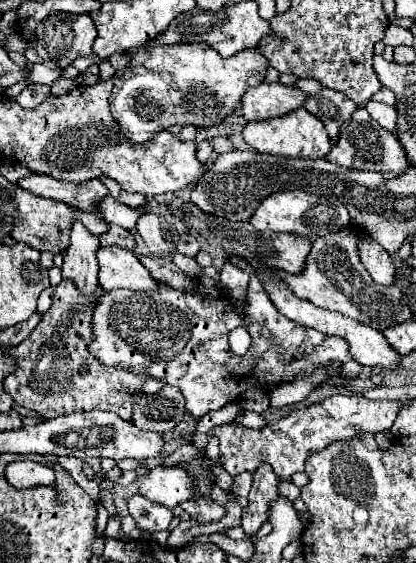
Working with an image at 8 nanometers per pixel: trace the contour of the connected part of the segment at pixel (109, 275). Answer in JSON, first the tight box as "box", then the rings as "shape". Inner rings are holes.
{"box":[99,247,157,291],"shape":[[[99,247],[99,285],[105,291],[111,289],[133,289],[133,291],[151,291],[157,289],[155,279],[139,263],[139,259],[123,247]]]}

